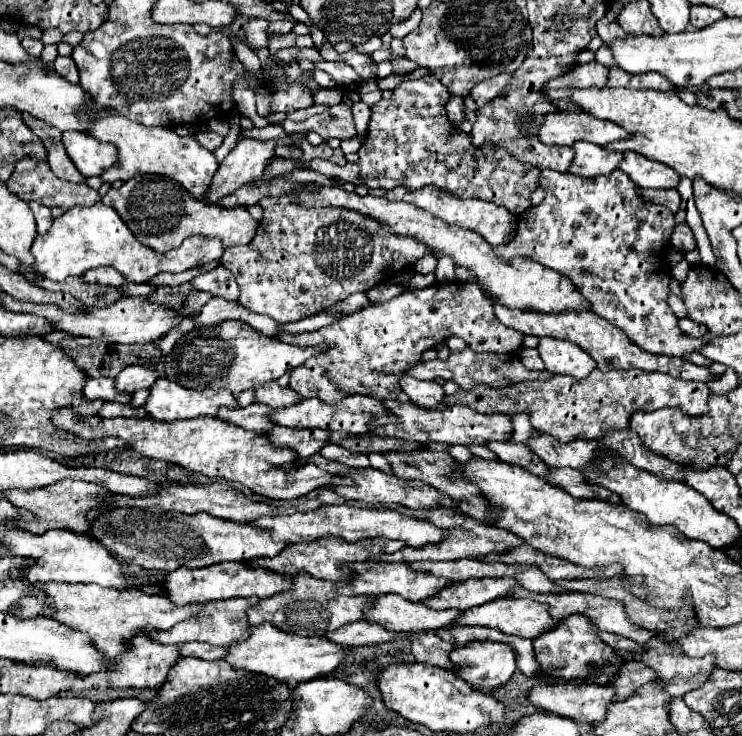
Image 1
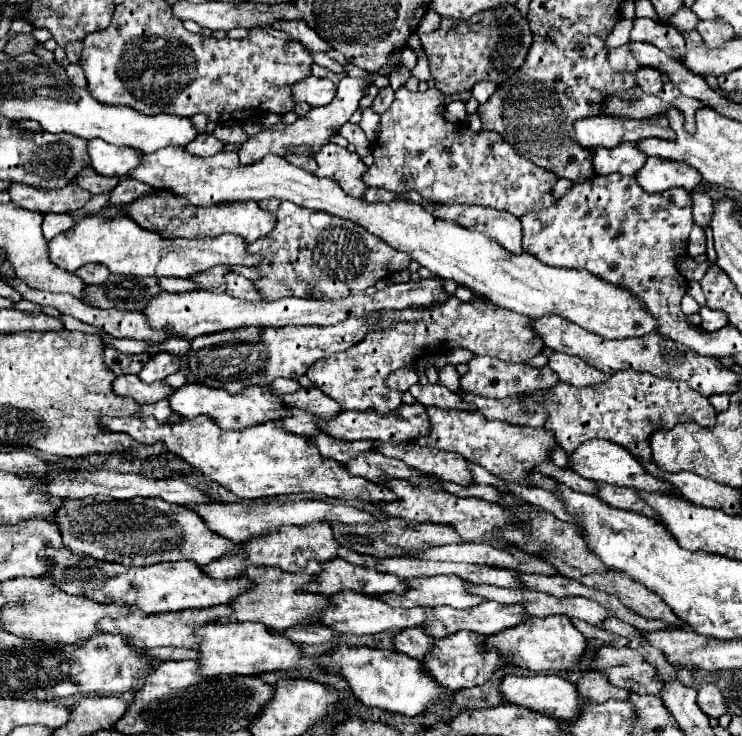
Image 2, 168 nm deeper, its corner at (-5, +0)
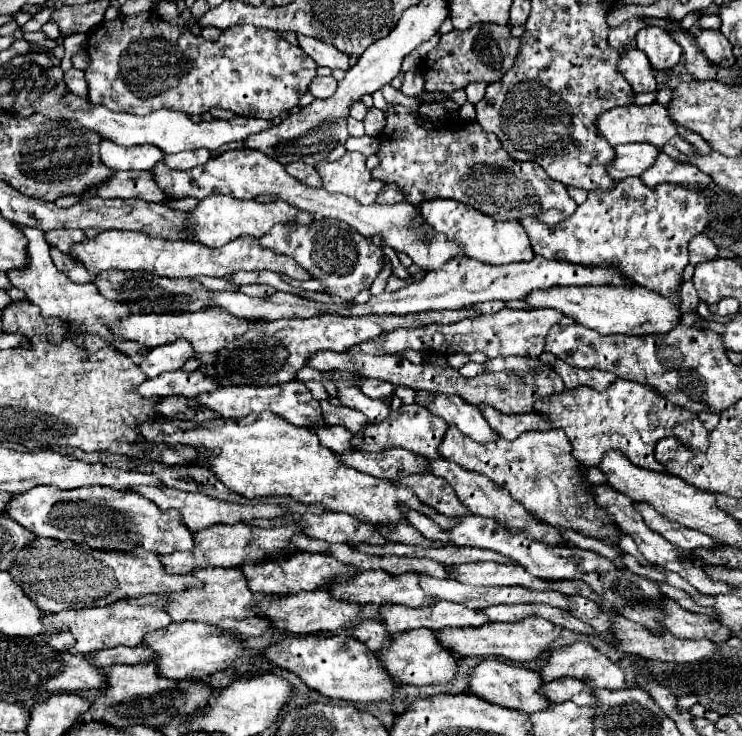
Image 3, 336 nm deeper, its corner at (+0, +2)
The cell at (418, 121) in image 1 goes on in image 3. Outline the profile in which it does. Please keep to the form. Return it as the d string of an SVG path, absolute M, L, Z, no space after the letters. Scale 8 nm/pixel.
M389 104L387 106L387 124L385 130L379 136L379 166L373 168L373 178L385 182L385 184L397 184L409 204L419 204L423 200L435 200L435 198L449 198L457 200L469 206L475 206L477 210L491 214L499 220L521 220L527 214L539 214L543 222L555 224L563 218L571 216L577 208L577 204L569 198L565 186L561 182L555 182L553 178L547 178L543 174L541 166L535 166L535 162L519 162L513 160L497 140L495 134L487 134L477 122L459 124L457 120L443 120L443 122L429 122L423 120L419 110L411 110L401 104Z

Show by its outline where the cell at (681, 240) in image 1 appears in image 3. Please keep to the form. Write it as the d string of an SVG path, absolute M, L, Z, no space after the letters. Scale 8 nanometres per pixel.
M697 234L695 238L691 238L689 242L689 262L691 264L713 260L715 254L717 254L717 246L705 234Z

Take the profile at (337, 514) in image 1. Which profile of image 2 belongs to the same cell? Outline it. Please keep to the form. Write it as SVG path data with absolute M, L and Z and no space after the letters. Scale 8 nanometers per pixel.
M292 500L292 502L268 502L268 504L222 504L222 502L212 502L212 504L196 504L192 508L202 520L206 520L208 528L216 530L218 536L224 536L232 542L246 542L248 538L256 538L268 530L278 530L282 526L304 526L312 522L322 522L322 520L338 520L348 526L356 524L374 524L376 518L368 512L356 510L354 506L346 504L330 504L324 500Z

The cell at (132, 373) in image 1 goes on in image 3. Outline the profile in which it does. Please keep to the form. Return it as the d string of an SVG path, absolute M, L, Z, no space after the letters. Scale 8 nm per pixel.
M179 340L179 342L151 348L149 356L139 364L139 368L147 378L155 378L163 372L179 370L191 356L193 356L191 346L187 346L187 342L183 342L183 340Z

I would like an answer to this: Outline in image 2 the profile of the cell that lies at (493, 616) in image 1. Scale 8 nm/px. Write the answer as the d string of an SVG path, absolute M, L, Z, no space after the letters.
M484 602L476 608L456 610L456 608L434 608L432 620L424 626L424 632L428 632L432 638L444 638L448 634L460 632L460 630L472 630L484 636L494 634L494 630L506 630L510 626L516 626L526 616L524 608L520 604L504 606L498 602Z

